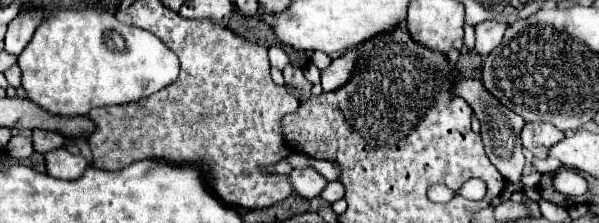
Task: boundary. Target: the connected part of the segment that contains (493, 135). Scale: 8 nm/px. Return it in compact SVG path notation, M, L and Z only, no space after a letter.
M459 76L457 84L453 86L453 94L463 98L473 108L473 114L479 118L479 122L481 122L481 138L483 138L485 152L487 152L491 164L509 182L519 182L523 166L525 166L525 156L523 156L523 146L521 146L519 134L521 134L521 128L523 128L525 120L519 114L505 108L497 98L493 98L493 94L489 94L489 90L485 90L481 80Z

